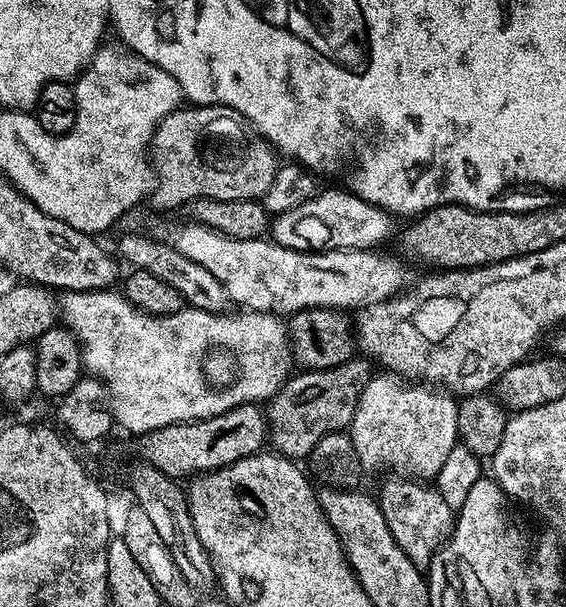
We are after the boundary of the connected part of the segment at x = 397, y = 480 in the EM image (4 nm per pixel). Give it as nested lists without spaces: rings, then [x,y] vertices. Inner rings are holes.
[[[393,474],[390,480],[382,482],[381,496],[379,495],[383,518],[387,518],[387,530],[391,530],[391,538],[399,542],[399,550],[403,550],[407,558],[411,558],[413,565],[422,570],[428,569],[430,562],[433,561],[433,553],[448,539],[449,533],[453,531],[455,519],[455,509],[447,506],[447,502],[443,502],[443,494],[439,494],[436,487],[429,485],[428,488],[425,484],[428,483],[417,478],[406,478],[401,474]]]

